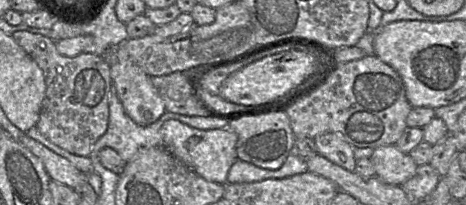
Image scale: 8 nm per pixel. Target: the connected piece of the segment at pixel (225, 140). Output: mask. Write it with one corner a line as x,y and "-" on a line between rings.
167,120
161,127
163,147
207,181
225,184
229,169
237,160
237,134
228,128
200,130
178,120

